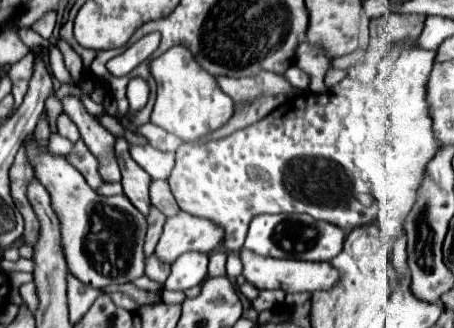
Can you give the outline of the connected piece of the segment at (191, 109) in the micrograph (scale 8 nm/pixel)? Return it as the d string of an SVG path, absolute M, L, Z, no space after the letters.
M182 45L168 49L150 63L150 75L156 81L156 103L150 123L164 131L192 143L206 133L216 131L232 117L232 99L218 87L216 77L206 73L206 69L194 61L190 49Z

